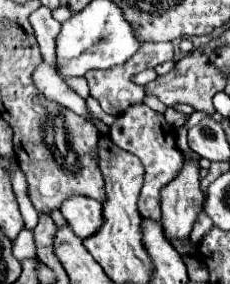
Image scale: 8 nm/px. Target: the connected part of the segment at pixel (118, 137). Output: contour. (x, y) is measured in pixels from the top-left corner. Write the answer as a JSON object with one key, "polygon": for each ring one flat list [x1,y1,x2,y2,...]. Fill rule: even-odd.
{"polygon":[[141,103,137,107,129,107,129,111,125,111,111,125,109,137,113,139,113,143,117,147,123,147,125,151,129,151,141,159,141,163,145,167,145,183,143,183,137,205,139,205,139,211,143,217,159,219,161,217,161,189,165,185,169,185,171,179,177,177,177,173,183,169,183,163,185,163,183,153,175,145,175,127,169,125,161,113,155,113,153,109,149,109,147,105]]}

